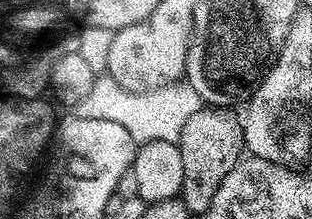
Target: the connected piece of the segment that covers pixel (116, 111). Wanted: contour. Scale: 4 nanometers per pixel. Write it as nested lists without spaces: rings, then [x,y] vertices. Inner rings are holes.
[[[103,74],[91,86],[86,99],[75,107],[75,114],[81,119],[114,121],[126,128],[139,144],[149,143],[151,140],[178,143],[187,120],[203,107],[202,98],[183,80],[137,94],[125,90],[115,79]]]

